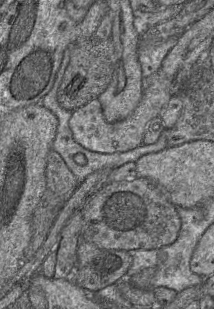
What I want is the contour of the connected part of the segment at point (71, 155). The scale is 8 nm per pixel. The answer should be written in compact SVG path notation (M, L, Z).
M66 49L64 52L62 62L61 62L61 66L56 76L55 83L52 89L49 91L49 93L43 98L41 104L43 104L46 108L52 111L58 119L58 127L57 127L57 133L56 133L56 136L53 142L53 149L62 156L62 158L64 159L68 167L71 169L71 171L77 178L78 183L81 183L88 175L92 174L93 172L96 172L101 169L113 170L113 169L119 168L120 166L128 162L136 163L140 157L150 154L150 153L156 153L156 152L162 151L168 147L167 145L167 130L168 129L163 130L159 139L154 144L150 144L150 145L142 144L126 152L105 154L105 153L99 153L99 152L88 150L82 145L80 145L73 138L72 131L69 127L69 120L71 118L72 111L64 109L59 104L58 99L57 99L57 92L58 92L63 74L64 74L64 71L69 63L69 60L70 60L70 49Z

